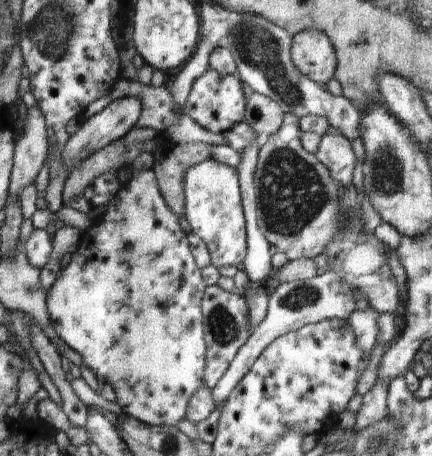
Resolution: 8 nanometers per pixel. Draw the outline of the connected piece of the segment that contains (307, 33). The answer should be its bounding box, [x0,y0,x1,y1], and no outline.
[293,28,336,86]

